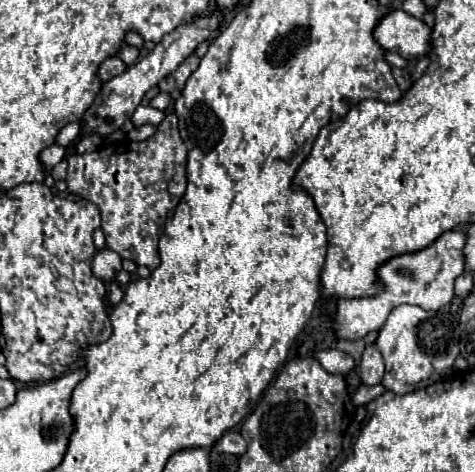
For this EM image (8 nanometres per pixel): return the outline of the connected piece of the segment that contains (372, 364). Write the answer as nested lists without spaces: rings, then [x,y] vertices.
[[[374,344],[366,346],[362,360],[360,360],[360,366],[358,366],[358,374],[360,374],[362,384],[366,384],[366,386],[380,384],[380,380],[384,376],[384,360]]]

